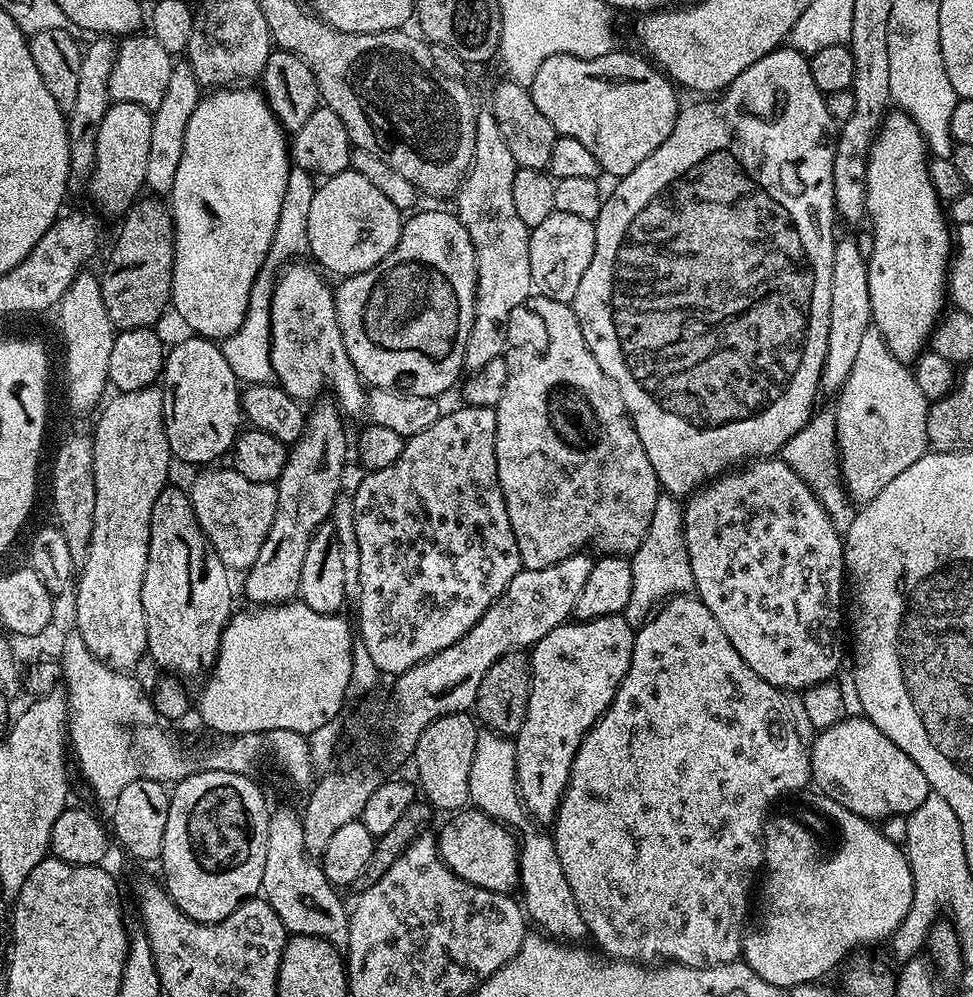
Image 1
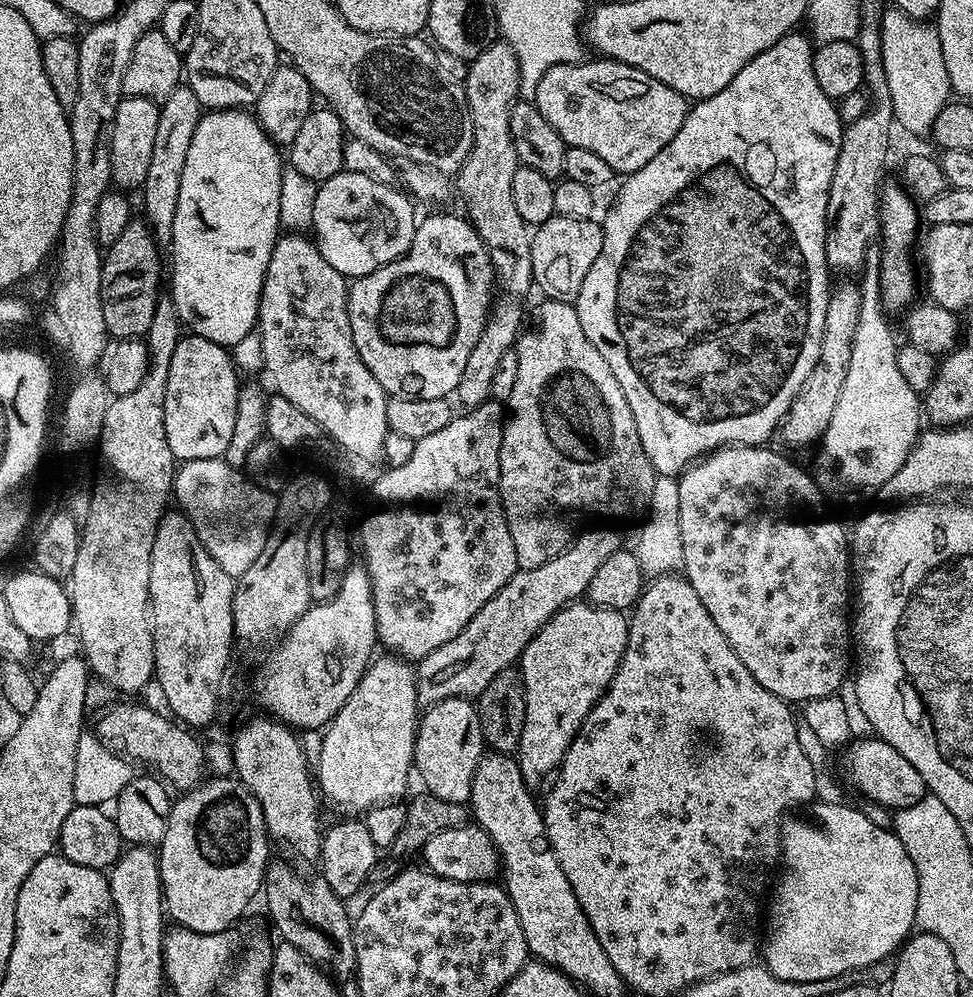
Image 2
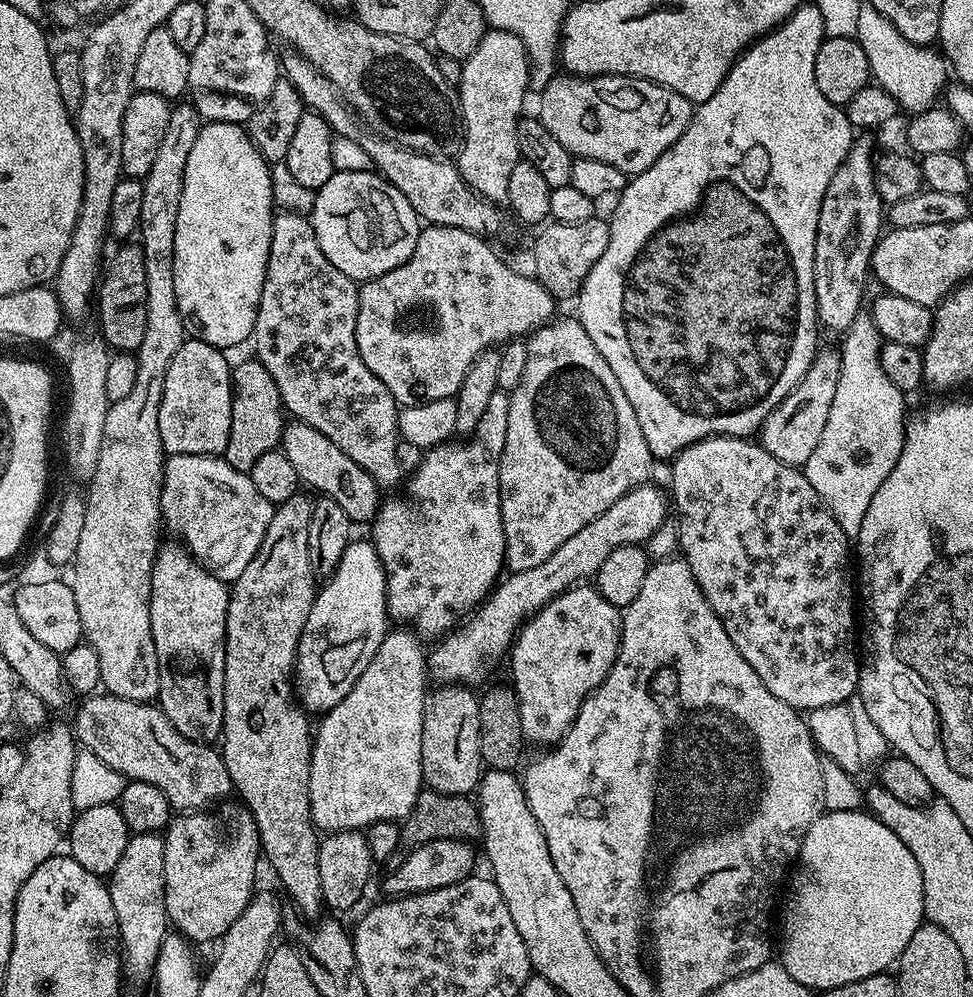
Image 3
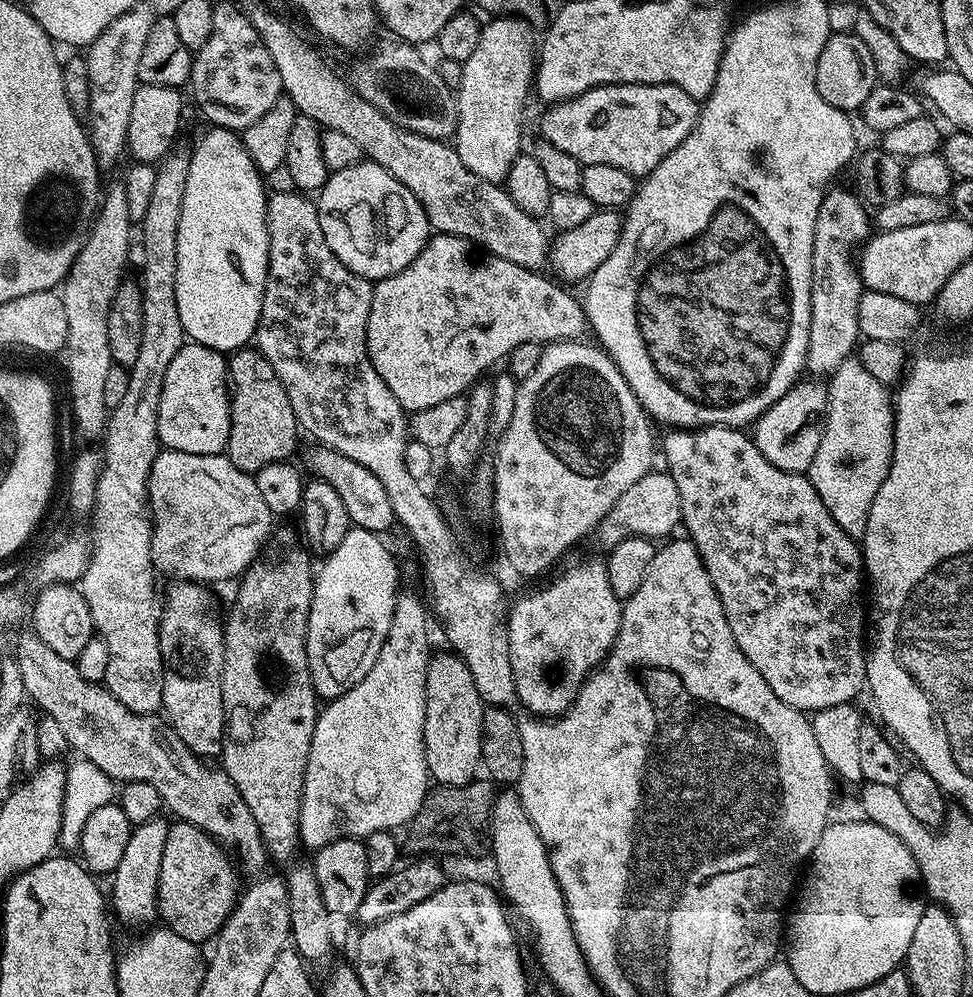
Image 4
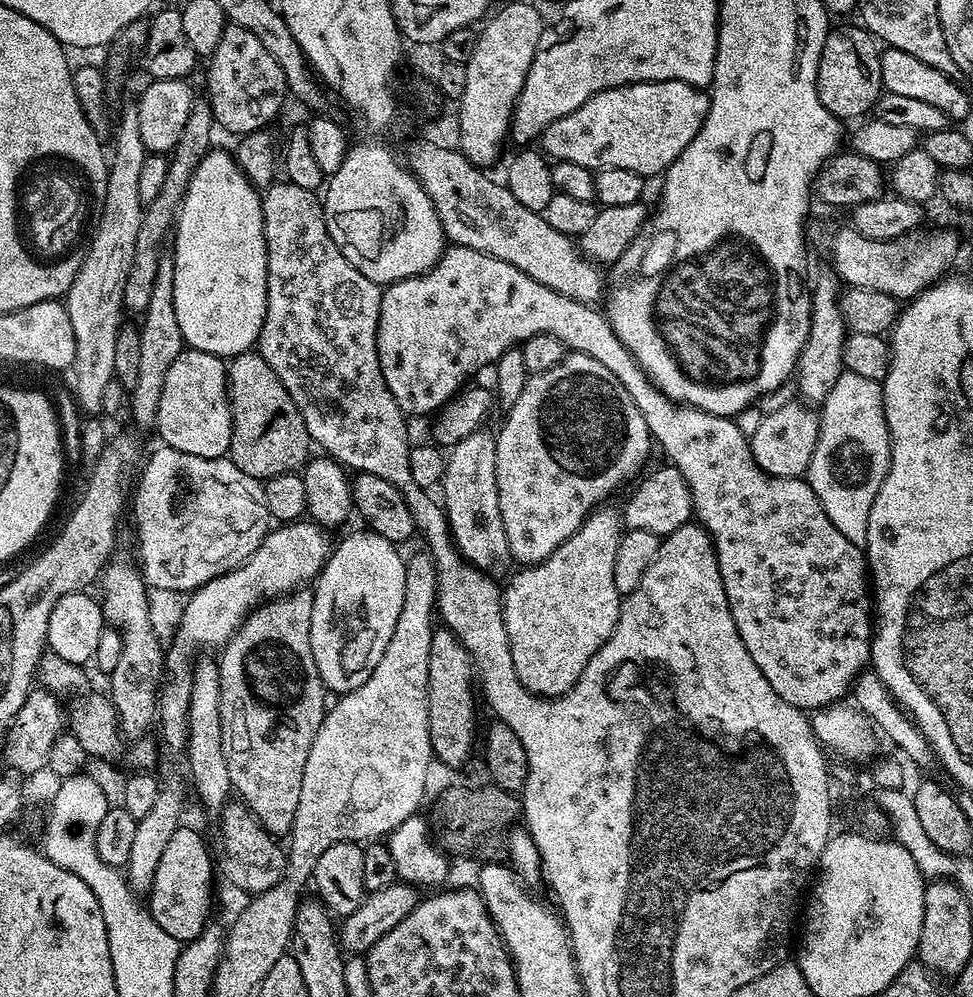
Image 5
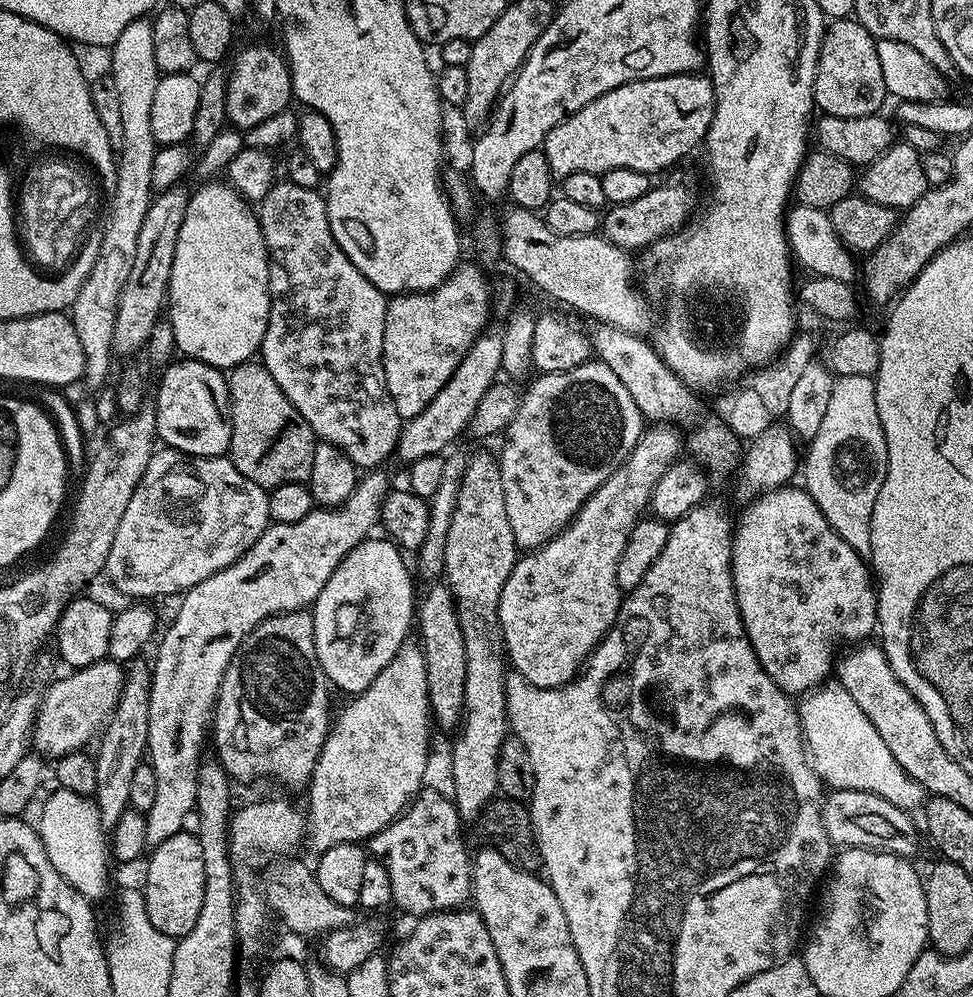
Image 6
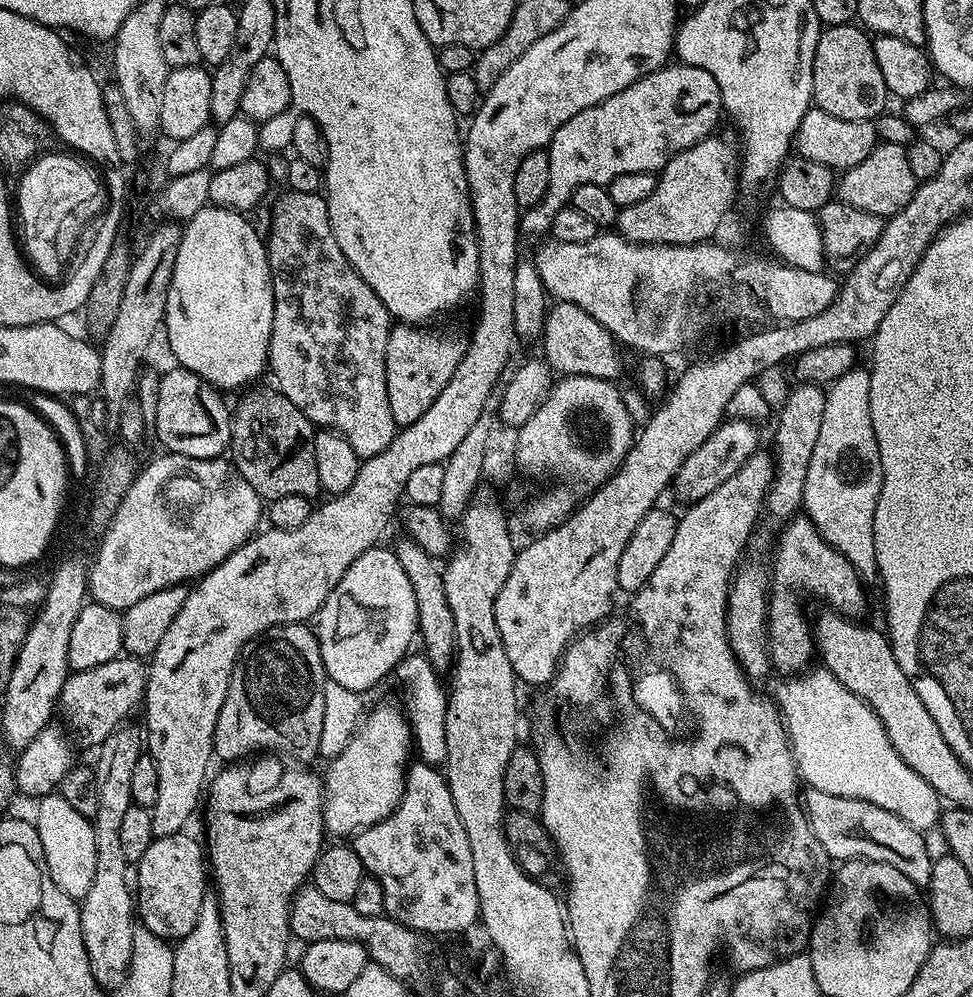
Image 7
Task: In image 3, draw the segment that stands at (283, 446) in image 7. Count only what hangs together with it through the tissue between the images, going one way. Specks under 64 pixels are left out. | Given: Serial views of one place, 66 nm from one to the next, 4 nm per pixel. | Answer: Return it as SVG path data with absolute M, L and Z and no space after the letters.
M249 358L232 368L230 438L224 454L236 470L249 473L262 454L279 445L284 425L283 408L277 384L259 360Z

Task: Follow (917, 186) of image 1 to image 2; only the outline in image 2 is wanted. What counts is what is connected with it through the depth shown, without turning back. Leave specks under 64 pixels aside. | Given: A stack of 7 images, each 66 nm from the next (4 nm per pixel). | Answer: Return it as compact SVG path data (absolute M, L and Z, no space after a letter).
M885 183L880 190L880 227L882 229L880 301L892 314L895 314L899 308L907 309L913 303L912 295L916 292L916 276L912 273L912 260L908 257L908 251L916 240L916 227L921 227L922 224L917 201L909 196L899 183L896 184Z

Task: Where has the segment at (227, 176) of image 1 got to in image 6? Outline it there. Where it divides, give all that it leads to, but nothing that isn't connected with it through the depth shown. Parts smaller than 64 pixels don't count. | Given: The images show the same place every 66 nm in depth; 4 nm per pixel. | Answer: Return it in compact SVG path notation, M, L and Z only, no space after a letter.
M216 182L201 183L201 188L188 197L186 218L182 218L182 230L178 230L174 266L168 283L166 320L172 325L176 352L181 357L231 370L259 353L266 334L270 314L268 251L257 213L248 209L251 208L249 201L239 196L227 182L212 183Z

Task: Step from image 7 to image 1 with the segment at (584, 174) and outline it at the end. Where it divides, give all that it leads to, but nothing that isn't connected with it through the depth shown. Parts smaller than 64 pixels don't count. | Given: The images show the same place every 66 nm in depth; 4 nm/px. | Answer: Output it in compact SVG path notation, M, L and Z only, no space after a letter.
M613 50L602 58L589 60L570 54L554 54L554 58L546 58L546 62L538 66L538 74L534 74L530 89L534 106L546 114L546 122L554 126L556 133L582 142L582 146L594 154L601 169L609 172L612 178L630 174L638 162L646 162L646 158L670 138L678 111L677 89L672 81L643 55L620 51Z

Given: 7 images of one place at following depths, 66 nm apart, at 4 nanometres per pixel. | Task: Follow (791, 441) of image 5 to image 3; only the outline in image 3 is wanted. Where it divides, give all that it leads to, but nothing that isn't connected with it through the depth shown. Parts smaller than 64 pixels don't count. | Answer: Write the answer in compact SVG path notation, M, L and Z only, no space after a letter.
M835 347L828 348L825 352L824 349L817 351L810 370L806 370L798 386L794 386L794 390L790 390L784 401L764 419L758 440L767 452L774 454L776 460L802 466L810 458L810 454L814 454L814 449L822 438L822 430L826 427L826 418L830 418L830 406L838 391L838 378L841 374L840 353Z

